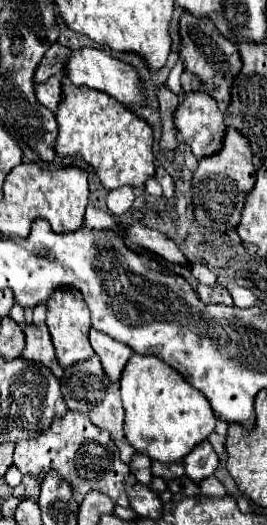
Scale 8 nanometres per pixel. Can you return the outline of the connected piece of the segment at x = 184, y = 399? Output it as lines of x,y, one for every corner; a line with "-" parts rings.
133,354
125,364
119,386
125,408
125,438
151,460
181,462
215,428
217,418
207,398
159,358

